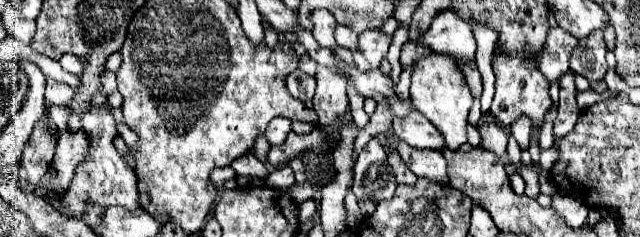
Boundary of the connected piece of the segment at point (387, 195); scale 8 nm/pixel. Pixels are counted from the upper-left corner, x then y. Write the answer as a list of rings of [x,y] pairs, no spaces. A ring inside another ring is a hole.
[[[371,139],[357,157],[353,193],[363,201],[391,199],[397,189],[395,175],[387,163],[387,153],[377,139]]]

